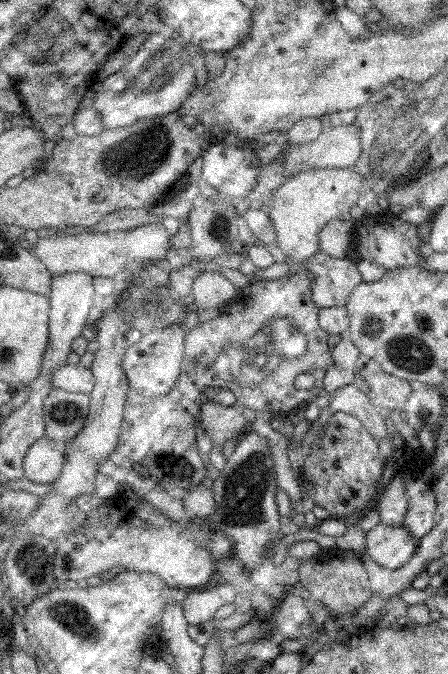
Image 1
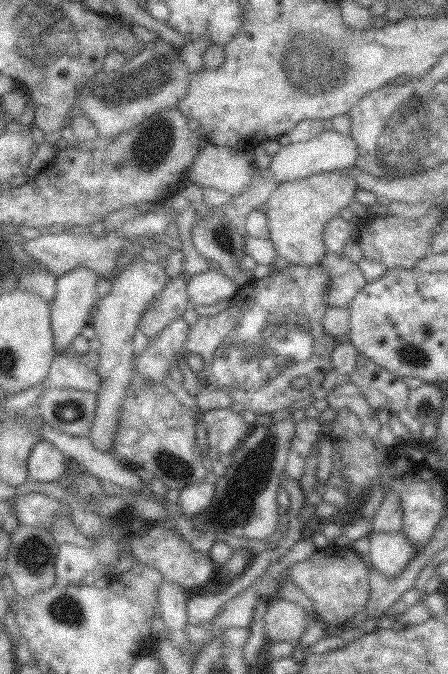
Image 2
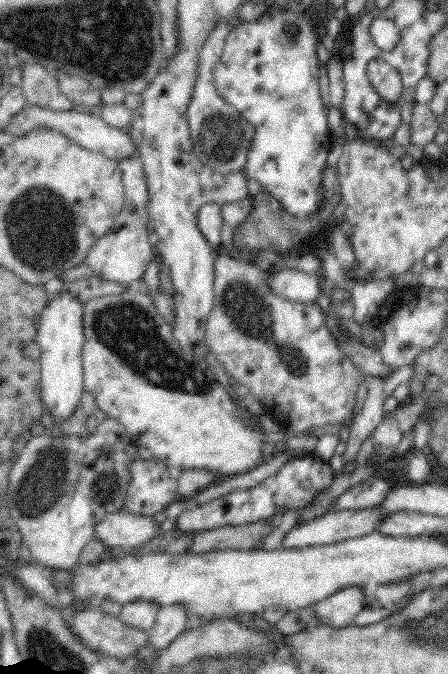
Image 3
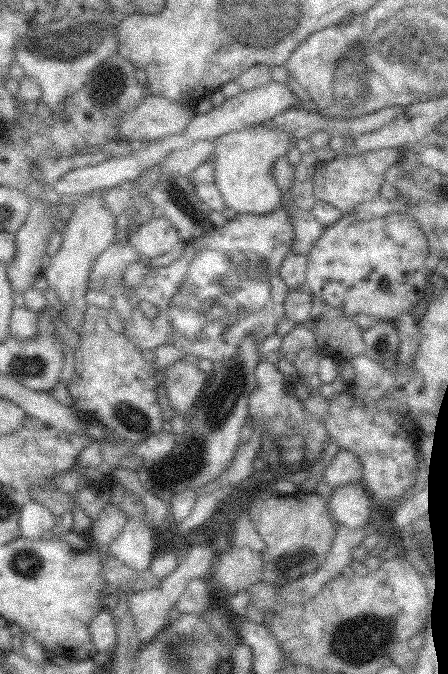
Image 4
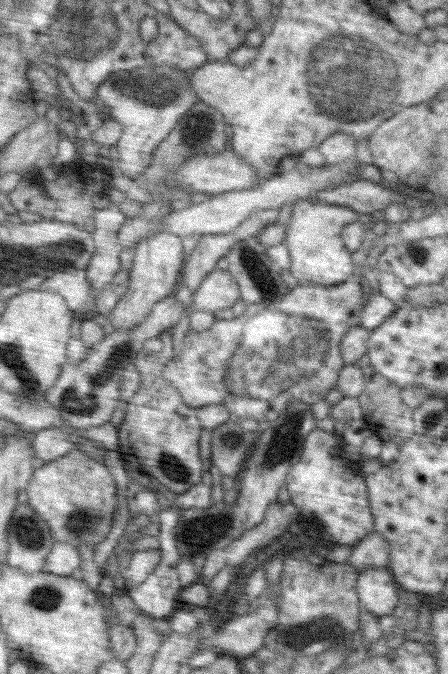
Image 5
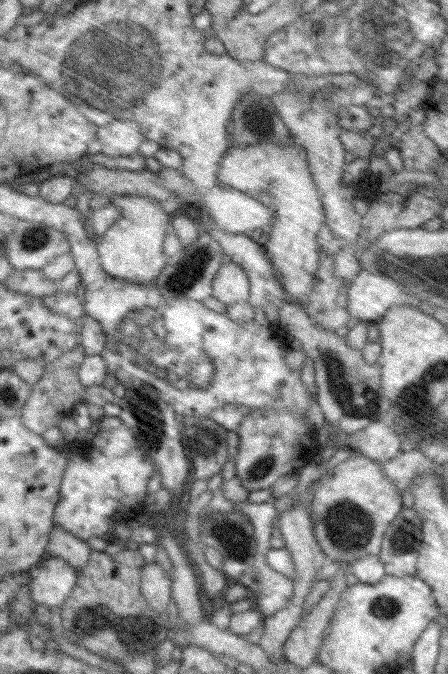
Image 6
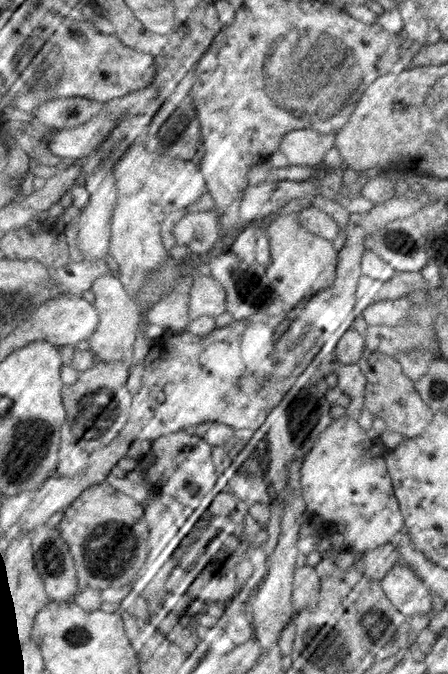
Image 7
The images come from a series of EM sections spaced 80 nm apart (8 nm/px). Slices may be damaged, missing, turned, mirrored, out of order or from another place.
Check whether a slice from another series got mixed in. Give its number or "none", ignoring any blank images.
3

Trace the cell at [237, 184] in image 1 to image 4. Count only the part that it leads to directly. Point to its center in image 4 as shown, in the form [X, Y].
[156, 118]

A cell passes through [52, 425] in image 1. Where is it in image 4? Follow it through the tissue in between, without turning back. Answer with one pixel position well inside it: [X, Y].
[37, 363]

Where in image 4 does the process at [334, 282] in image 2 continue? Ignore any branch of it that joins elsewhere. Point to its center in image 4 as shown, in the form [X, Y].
[306, 229]

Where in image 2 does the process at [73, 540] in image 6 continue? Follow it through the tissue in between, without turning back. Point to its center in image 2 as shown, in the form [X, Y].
[388, 518]

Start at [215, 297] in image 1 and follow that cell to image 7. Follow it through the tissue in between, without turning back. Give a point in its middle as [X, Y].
[206, 298]

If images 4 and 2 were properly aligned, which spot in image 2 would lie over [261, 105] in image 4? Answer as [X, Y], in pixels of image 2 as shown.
[314, 158]

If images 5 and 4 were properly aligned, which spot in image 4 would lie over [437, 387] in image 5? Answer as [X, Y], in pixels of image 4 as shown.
[383, 303]

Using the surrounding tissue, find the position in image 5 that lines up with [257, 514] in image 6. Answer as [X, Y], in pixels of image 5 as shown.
[177, 515]

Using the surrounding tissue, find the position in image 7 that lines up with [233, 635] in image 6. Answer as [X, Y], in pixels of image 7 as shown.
[230, 650]

